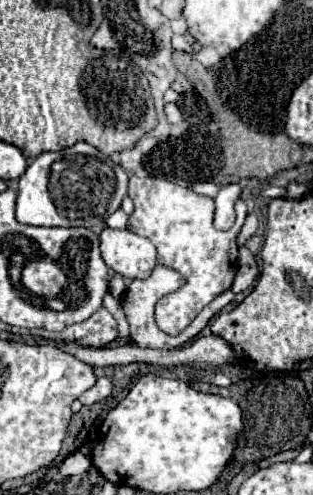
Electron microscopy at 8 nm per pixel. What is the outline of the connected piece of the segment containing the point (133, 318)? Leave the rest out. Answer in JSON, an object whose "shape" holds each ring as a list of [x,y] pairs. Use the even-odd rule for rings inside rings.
{"shape":[[[158,265],[158,267],[152,271],[150,277],[146,277],[146,279],[136,279],[136,281],[130,283],[130,287],[126,289],[126,295],[124,295],[124,299],[122,299],[122,307],[124,307],[126,319],[128,319],[130,338],[135,344],[140,347],[152,347],[152,349],[178,349],[178,347],[182,347],[184,343],[188,343],[190,339],[194,339],[194,337],[206,327],[206,323],[208,323],[216,313],[220,313],[220,311],[234,299],[234,293],[232,293],[230,289],[224,291],[222,295],[218,295],[218,297],[192,321],[190,327],[186,327],[186,331],[184,331],[182,335],[172,337],[172,335],[166,335],[164,331],[158,331],[158,325],[156,325],[156,321],[154,321],[154,305],[156,305],[156,301],[162,299],[166,293],[176,291],[182,283],[184,283],[182,275],[180,275],[176,269],[164,267],[164,265]]]}

